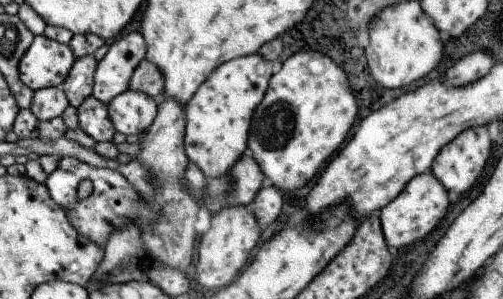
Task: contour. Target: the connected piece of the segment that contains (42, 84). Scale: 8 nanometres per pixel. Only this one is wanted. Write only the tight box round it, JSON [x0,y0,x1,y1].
[20,34,75,92]

